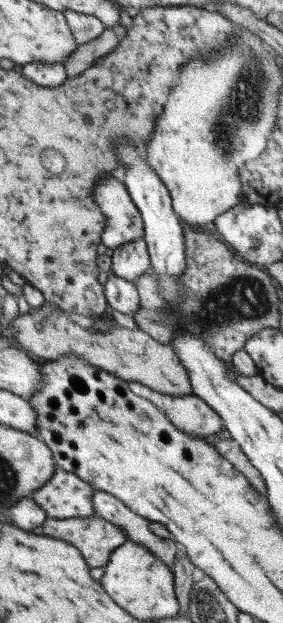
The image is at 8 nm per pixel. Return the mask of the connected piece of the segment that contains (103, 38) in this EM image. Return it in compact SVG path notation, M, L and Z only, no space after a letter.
M105 28L96 39L79 45L65 62L67 77L82 75L91 65L110 53L118 45L119 40L116 32Z

